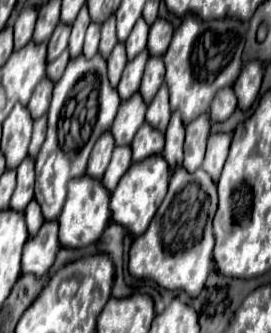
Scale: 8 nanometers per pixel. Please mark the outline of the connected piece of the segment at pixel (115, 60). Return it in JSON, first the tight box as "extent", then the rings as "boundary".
{"extent":[107,43,127,87],"boundary":[[[117,43],[111,57],[107,59],[107,65],[109,65],[109,83],[111,87],[117,87],[119,79],[121,79],[121,73],[123,73],[123,67],[127,65],[127,55],[125,55],[125,45],[123,43]]]}

